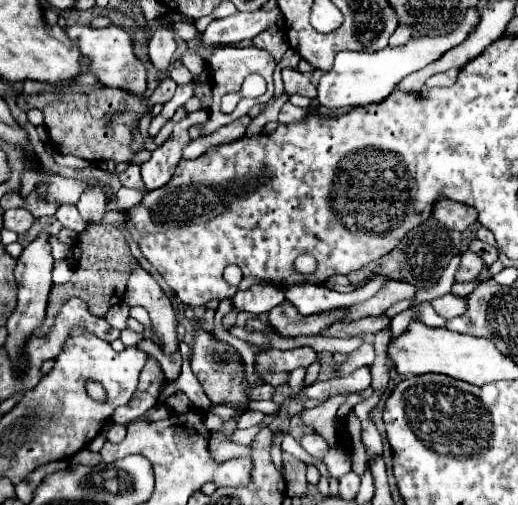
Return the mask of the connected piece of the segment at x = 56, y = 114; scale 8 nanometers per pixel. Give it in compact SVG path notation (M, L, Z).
M168 76L158 84L154 93L144 102L136 102L132 94L124 94L122 90L112 88L96 88L90 94L80 92L66 92L66 94L32 94L32 96L18 96L18 106L22 110L38 108L44 114L44 124L48 128L50 142L56 152L60 154L72 154L86 158L90 162L94 160L114 160L118 164L126 162L146 162L150 158L148 150L142 150L140 154L130 152L130 140L132 140L132 122L138 122L148 104L165 104L174 95L177 84Z

